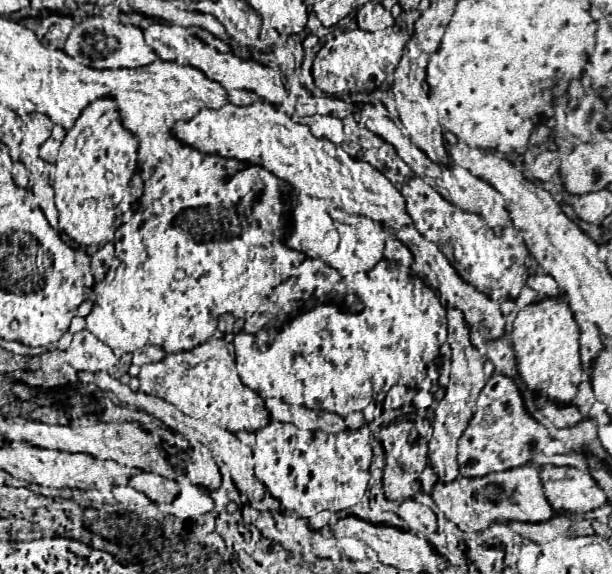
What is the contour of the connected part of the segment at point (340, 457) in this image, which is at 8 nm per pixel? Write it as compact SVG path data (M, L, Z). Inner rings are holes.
M280 422L272 423L256 433L254 457L256 477L286 509L308 519L322 509L344 511L354 507L368 491L372 433L368 427L344 429L338 433L308 431L298 433L294 427ZM272 463L272 471L270 471Z

